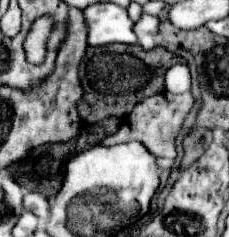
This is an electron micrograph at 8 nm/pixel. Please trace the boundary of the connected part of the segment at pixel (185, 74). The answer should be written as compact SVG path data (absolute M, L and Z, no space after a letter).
M174 64L164 74L164 88L172 94L182 94L190 90L190 72L184 64Z

